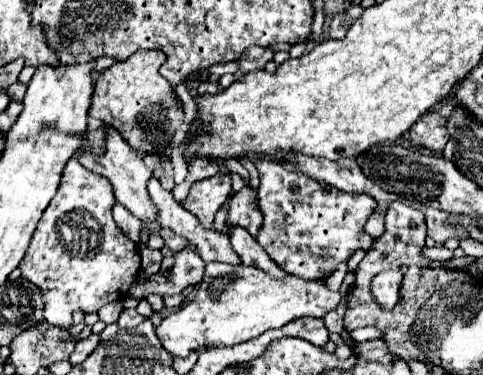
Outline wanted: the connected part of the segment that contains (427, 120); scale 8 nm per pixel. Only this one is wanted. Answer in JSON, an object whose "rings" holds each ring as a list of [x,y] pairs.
{"rings":[[[438,112],[424,114],[412,128],[410,128],[410,140],[422,148],[428,148],[432,152],[442,152],[446,142],[450,140],[450,134],[446,130],[446,118]]]}

